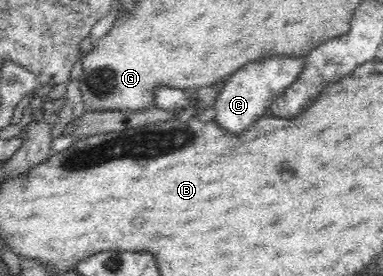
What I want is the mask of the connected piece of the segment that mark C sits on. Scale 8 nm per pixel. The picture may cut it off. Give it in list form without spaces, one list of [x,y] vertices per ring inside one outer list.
[[[270,56],[262,62],[254,62],[246,68],[242,67],[238,72],[225,78],[224,88],[216,97],[208,117],[230,134],[246,132],[258,119],[269,115],[268,111],[274,98],[298,78],[304,61],[304,56],[282,56],[282,58]]]

